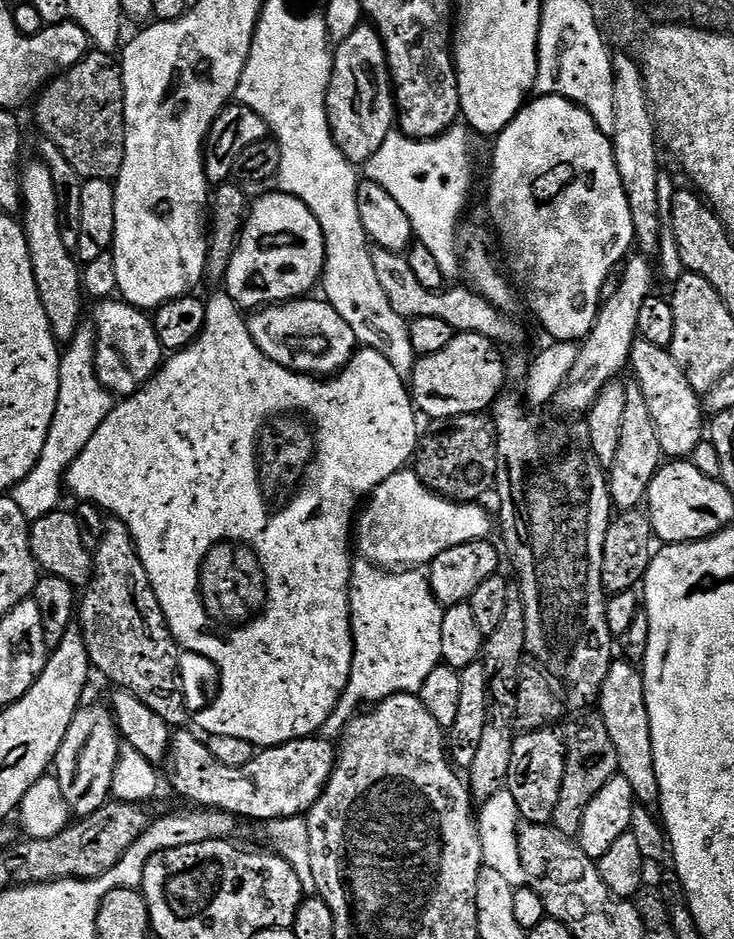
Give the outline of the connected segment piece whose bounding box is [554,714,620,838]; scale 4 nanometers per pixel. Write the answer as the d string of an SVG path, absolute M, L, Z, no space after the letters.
M599 714L586 717L569 736L566 736L560 807L556 809L555 814L556 831L563 832L569 838L575 837L580 831L584 807L592 801L593 794L602 790L602 786L613 780L619 771L618 754L614 751L610 730L606 730L606 722Z

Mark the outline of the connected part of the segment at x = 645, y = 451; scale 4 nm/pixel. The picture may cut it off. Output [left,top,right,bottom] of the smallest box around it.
[606,382,665,510]

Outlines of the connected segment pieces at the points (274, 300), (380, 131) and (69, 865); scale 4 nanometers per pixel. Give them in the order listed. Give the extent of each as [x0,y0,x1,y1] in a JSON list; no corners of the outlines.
[[222,190,324,310],[327,24,396,166],[6,799,150,886]]

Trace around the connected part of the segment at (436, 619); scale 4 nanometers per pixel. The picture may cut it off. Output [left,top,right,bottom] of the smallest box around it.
[331,558,444,726]

